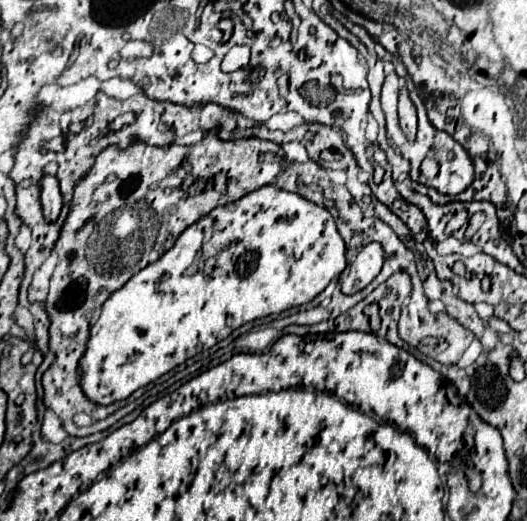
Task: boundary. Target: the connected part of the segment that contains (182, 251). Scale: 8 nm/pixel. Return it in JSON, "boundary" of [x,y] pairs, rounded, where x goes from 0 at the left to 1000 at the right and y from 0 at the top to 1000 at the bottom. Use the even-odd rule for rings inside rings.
{"boundary":[[[507,357],[507,361],[491,361],[484,369],[472,369],[469,376],[454,380],[442,399],[431,399],[431,395],[416,395],[408,403],[400,403],[393,411],[393,426],[370,426],[362,430],[355,441],[347,441],[340,449],[340,457],[332,461],[332,468],[290,507],[283,507],[279,514],[264,518],[233,553],[218,557],[192,587],[192,607],[188,614],[173,626],[173,645],[165,653],[165,668],[161,668],[161,679],[154,683],[150,691],[150,737],[161,752],[161,760],[180,772],[180,775],[214,775],[222,768],[233,768],[241,764],[245,756],[252,756],[260,745],[298,729],[302,722],[309,722],[313,714],[328,710],[332,702],[347,699],[355,687],[362,687],[366,679],[374,679],[378,672],[389,672],[389,668],[400,668],[408,656],[431,649],[438,641],[438,633],[454,630],[457,622],[465,618],[476,618],[476,614],[488,614],[488,610],[499,610],[499,607],[510,607],[510,603],[529,603],[537,595],[548,595],[556,587],[571,587],[586,576],[594,576],[605,560],[613,560],[620,553],[620,545],[639,534],[651,518],[655,518],[655,464],[647,461],[643,445],[639,445],[639,434],[636,434],[636,422],[632,415],[617,403],[617,399],[605,399],[602,392],[590,392],[586,384],[575,384],[575,376],[560,372],[560,369],[537,369],[533,361],[522,361],[522,357]],[[378,430],[397,430],[397,441],[385,441],[378,438]]]}

